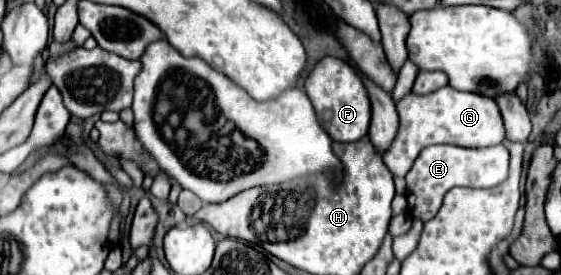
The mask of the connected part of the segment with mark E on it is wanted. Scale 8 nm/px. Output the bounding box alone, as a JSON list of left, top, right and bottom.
[406,146,510,222]

